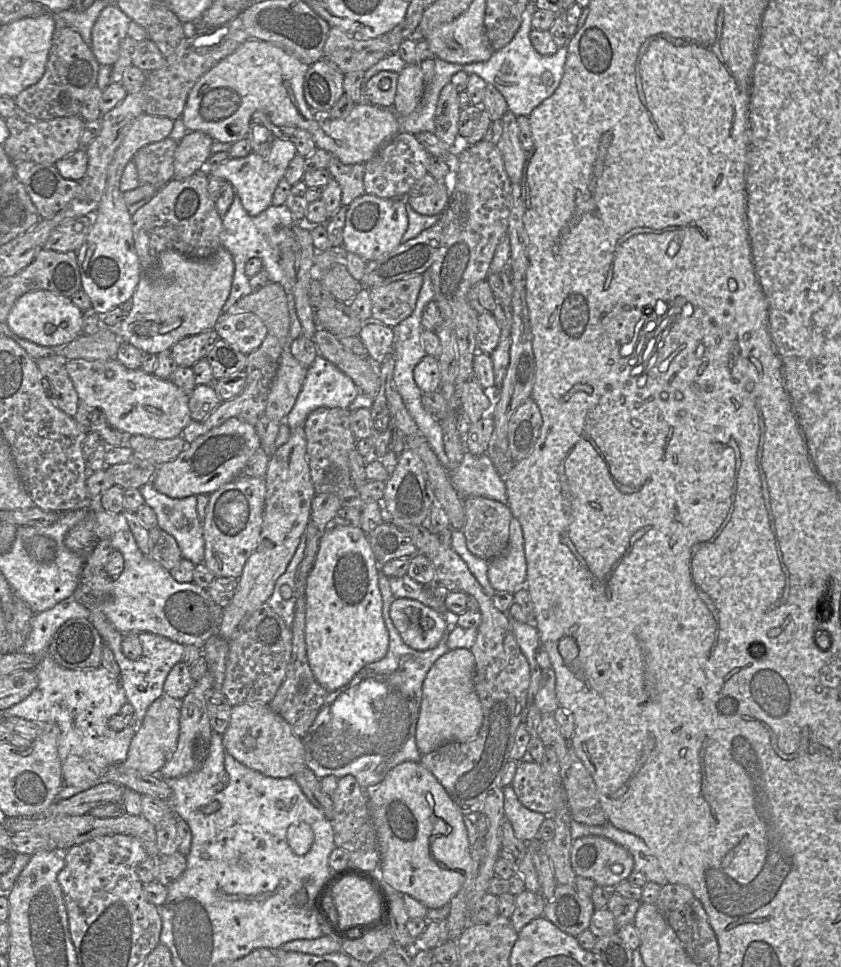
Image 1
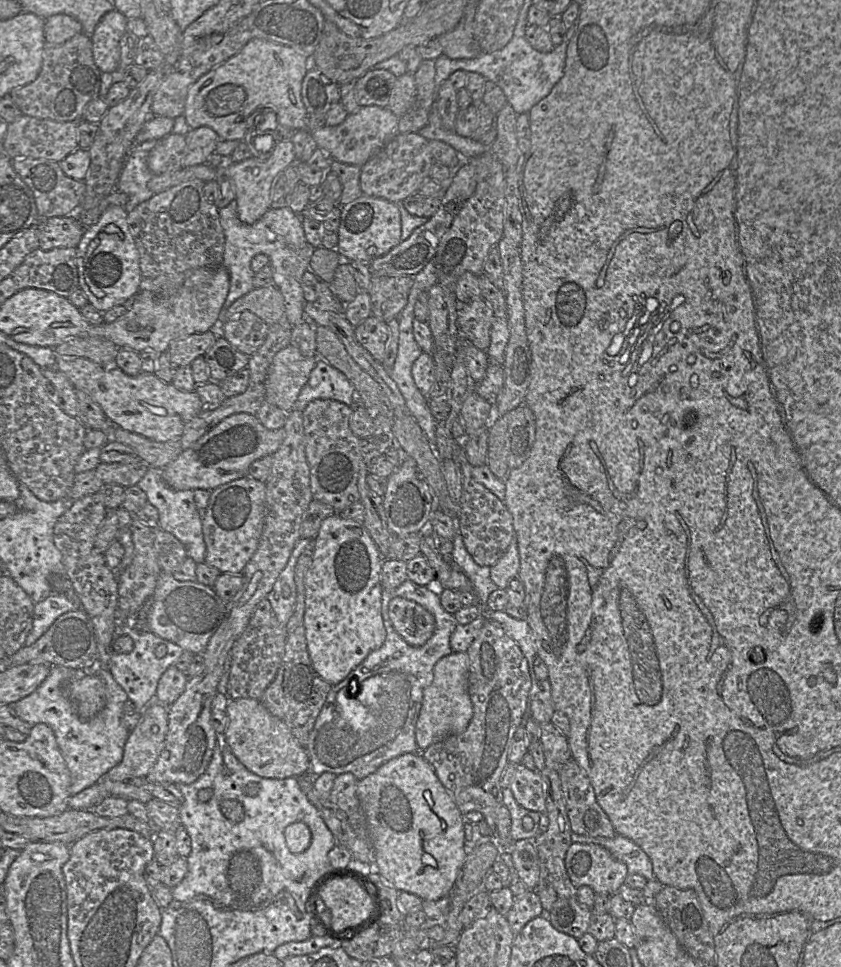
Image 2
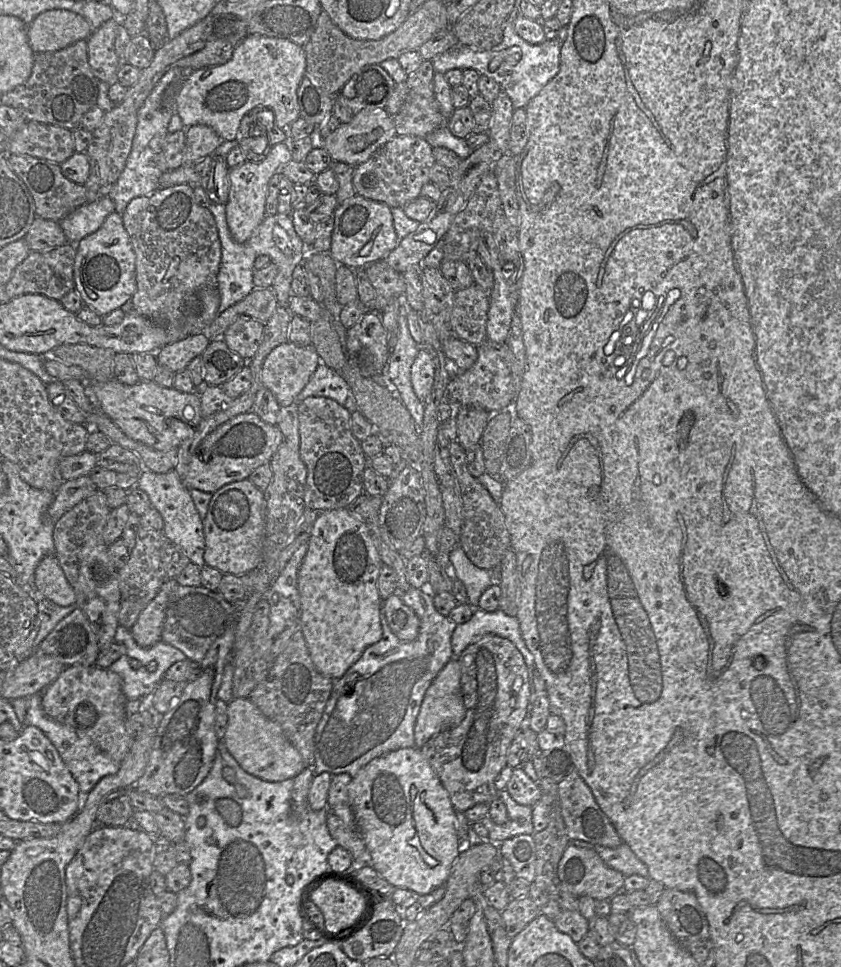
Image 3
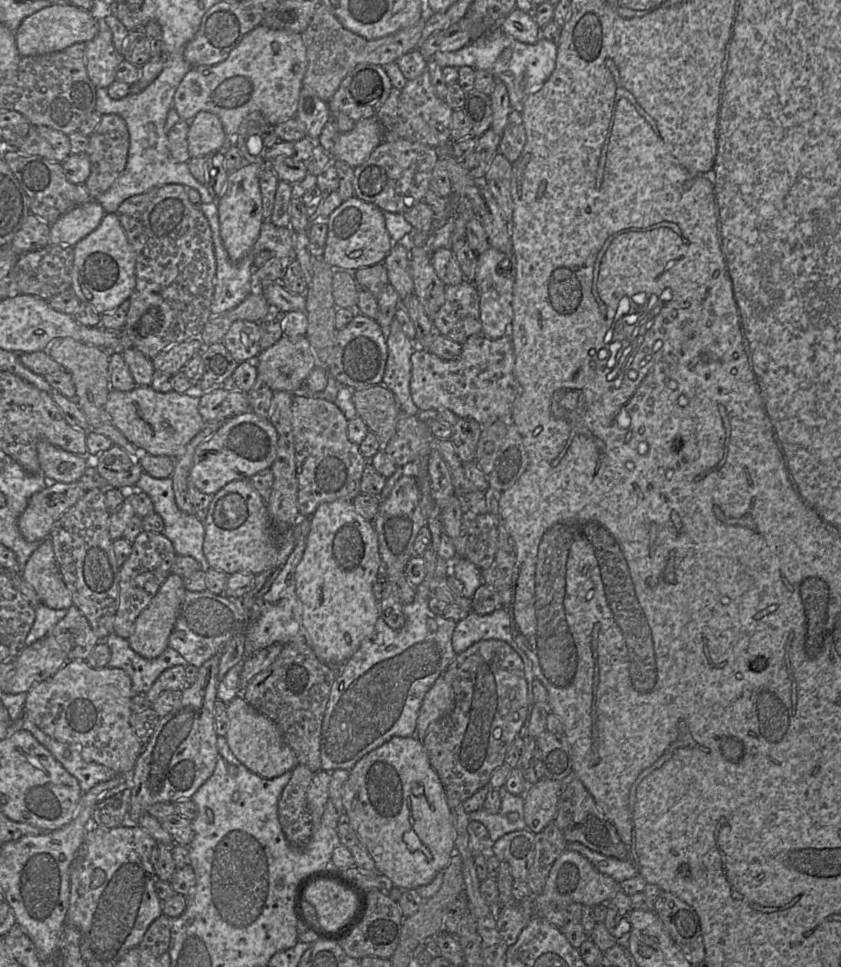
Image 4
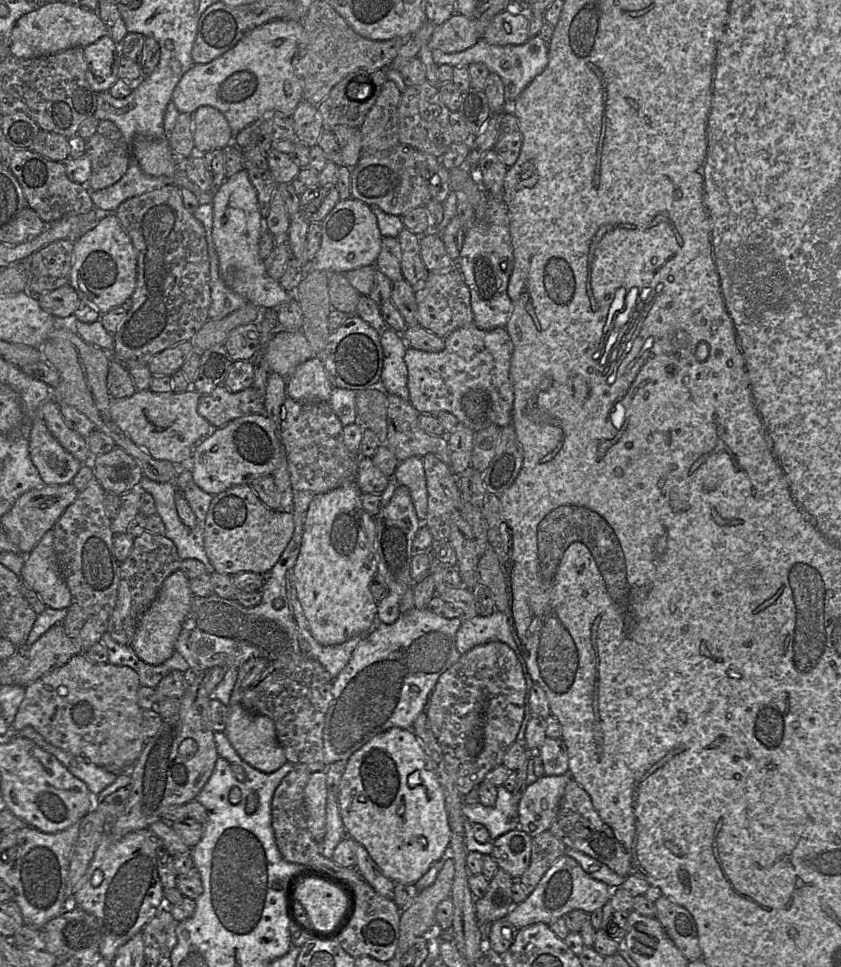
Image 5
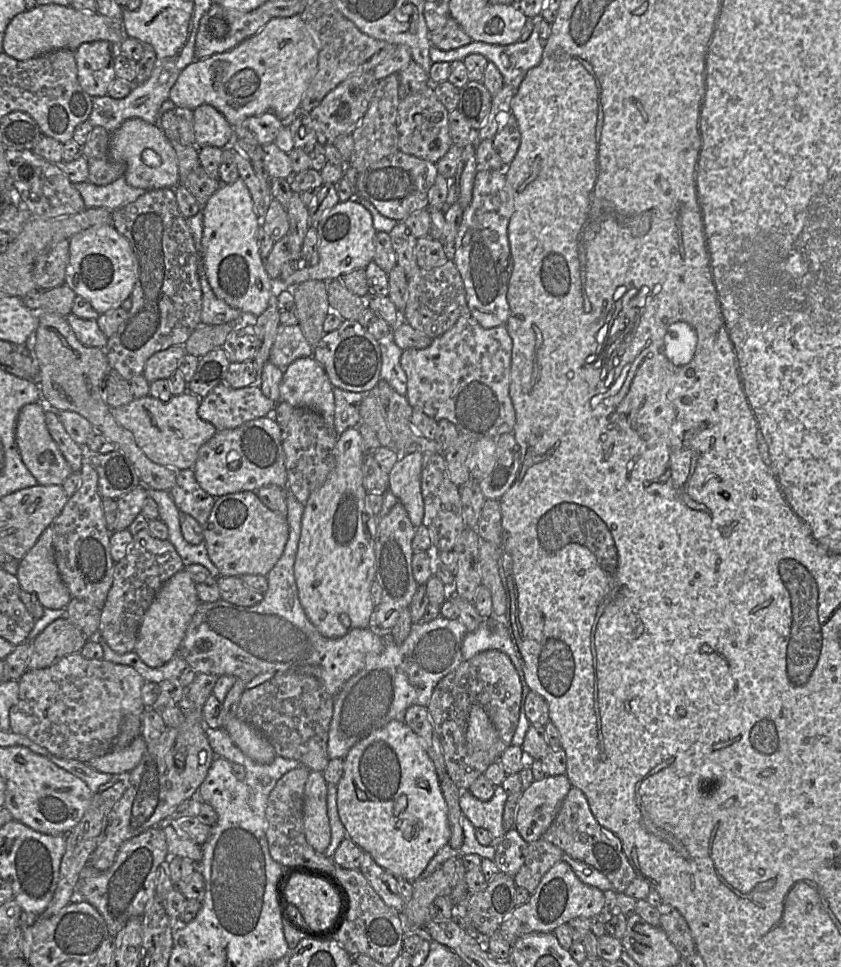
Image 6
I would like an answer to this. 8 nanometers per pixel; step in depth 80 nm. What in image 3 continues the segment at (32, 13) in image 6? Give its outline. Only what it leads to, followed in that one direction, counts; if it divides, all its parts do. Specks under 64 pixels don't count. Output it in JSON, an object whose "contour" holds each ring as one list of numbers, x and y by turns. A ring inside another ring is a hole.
{"contour":[[54,9,40,13,27,26,27,37,34,53,55,52,79,40,87,40,93,31,93,28,81,15,69,10]]}

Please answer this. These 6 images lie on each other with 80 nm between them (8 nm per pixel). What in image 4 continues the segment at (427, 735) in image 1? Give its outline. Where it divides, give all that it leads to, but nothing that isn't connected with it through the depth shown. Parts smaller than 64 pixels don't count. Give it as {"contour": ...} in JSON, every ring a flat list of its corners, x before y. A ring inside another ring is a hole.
{"contour":[[443,673,437,678,423,699,417,719,415,736,423,741,430,724,451,712,454,705,453,689,445,680]]}

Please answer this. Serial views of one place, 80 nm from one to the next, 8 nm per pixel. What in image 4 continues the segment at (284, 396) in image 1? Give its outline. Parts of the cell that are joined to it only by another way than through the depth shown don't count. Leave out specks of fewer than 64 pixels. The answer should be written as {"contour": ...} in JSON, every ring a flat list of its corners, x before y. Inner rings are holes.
{"contour":[[283,335,275,344,260,351,255,359,257,376,262,377,272,391,300,393,302,385,315,366,319,364,307,336]]}

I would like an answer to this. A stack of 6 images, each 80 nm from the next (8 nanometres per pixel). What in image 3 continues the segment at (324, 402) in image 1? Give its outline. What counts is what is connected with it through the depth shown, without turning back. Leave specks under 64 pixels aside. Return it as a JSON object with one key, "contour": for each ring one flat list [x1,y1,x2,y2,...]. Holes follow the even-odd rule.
{"contour":[[320,363,297,395,295,402,299,403,307,397,326,397,343,405,350,393,352,393,351,387,343,376,324,363]]}

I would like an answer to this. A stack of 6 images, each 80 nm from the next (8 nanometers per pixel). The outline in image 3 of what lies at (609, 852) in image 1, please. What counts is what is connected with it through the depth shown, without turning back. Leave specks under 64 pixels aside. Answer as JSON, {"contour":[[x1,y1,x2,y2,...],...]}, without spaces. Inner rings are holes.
{"contour":[[569,844,558,864,558,877,565,890,581,897,590,896,595,900,610,900,623,891,625,876,605,864,593,849,577,847]]}

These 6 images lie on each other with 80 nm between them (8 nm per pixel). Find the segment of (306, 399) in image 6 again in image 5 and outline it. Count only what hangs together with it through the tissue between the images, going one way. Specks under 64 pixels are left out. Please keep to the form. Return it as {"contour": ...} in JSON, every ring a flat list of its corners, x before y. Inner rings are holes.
{"contour":[[314,356,297,366,287,378,286,393,297,401,328,402,333,387,321,360]]}

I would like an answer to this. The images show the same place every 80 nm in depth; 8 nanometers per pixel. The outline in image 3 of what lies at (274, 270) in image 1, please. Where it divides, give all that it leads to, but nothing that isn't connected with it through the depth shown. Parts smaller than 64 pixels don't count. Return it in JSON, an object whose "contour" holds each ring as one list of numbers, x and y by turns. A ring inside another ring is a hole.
{"contour":[[212,202,207,208,215,218,221,241,221,265,216,279,216,288,220,295,219,313,241,301,255,289,254,262,260,255,268,255,277,265,278,274,271,288,276,295,279,306,288,307,289,298,293,295,291,281,295,267,301,263,302,258,305,257,308,260,309,253,316,253,311,251,311,246,305,244,297,235,291,216,279,213,272,216,266,215,247,241,237,243,232,238,228,228,225,204]]}

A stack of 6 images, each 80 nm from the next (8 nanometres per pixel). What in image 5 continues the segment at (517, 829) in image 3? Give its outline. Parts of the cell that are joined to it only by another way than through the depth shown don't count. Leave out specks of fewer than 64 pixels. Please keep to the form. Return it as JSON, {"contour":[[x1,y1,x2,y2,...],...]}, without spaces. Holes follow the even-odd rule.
{"contour":[[502,785,497,787,497,799,493,806,485,806,480,802,473,805,463,802,462,811,470,822,484,825,493,842,506,832,520,830,518,804,512,793]]}

